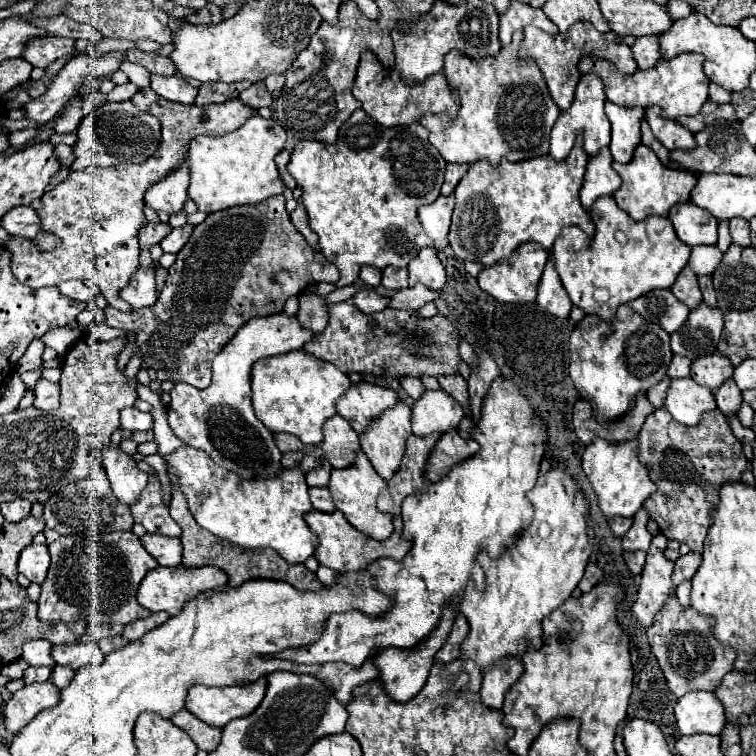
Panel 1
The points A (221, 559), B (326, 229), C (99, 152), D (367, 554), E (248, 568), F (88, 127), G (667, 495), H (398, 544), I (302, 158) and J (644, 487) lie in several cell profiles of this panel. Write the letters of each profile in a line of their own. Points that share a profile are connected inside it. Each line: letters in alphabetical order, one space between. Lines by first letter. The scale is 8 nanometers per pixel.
A E
B I
C F
D H
G
J

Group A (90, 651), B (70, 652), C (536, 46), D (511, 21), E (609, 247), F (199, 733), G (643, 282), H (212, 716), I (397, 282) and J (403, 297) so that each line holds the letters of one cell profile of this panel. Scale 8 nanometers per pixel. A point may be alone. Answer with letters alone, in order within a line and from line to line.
A B
C
D
E G
F
H
I
J

